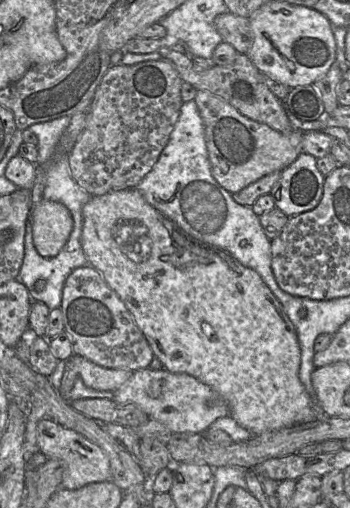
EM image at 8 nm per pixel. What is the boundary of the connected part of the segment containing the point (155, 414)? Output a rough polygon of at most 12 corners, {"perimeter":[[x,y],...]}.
{"perimeter":[[134,371],[113,401],[172,434],[203,434],[229,416],[190,375]]}

